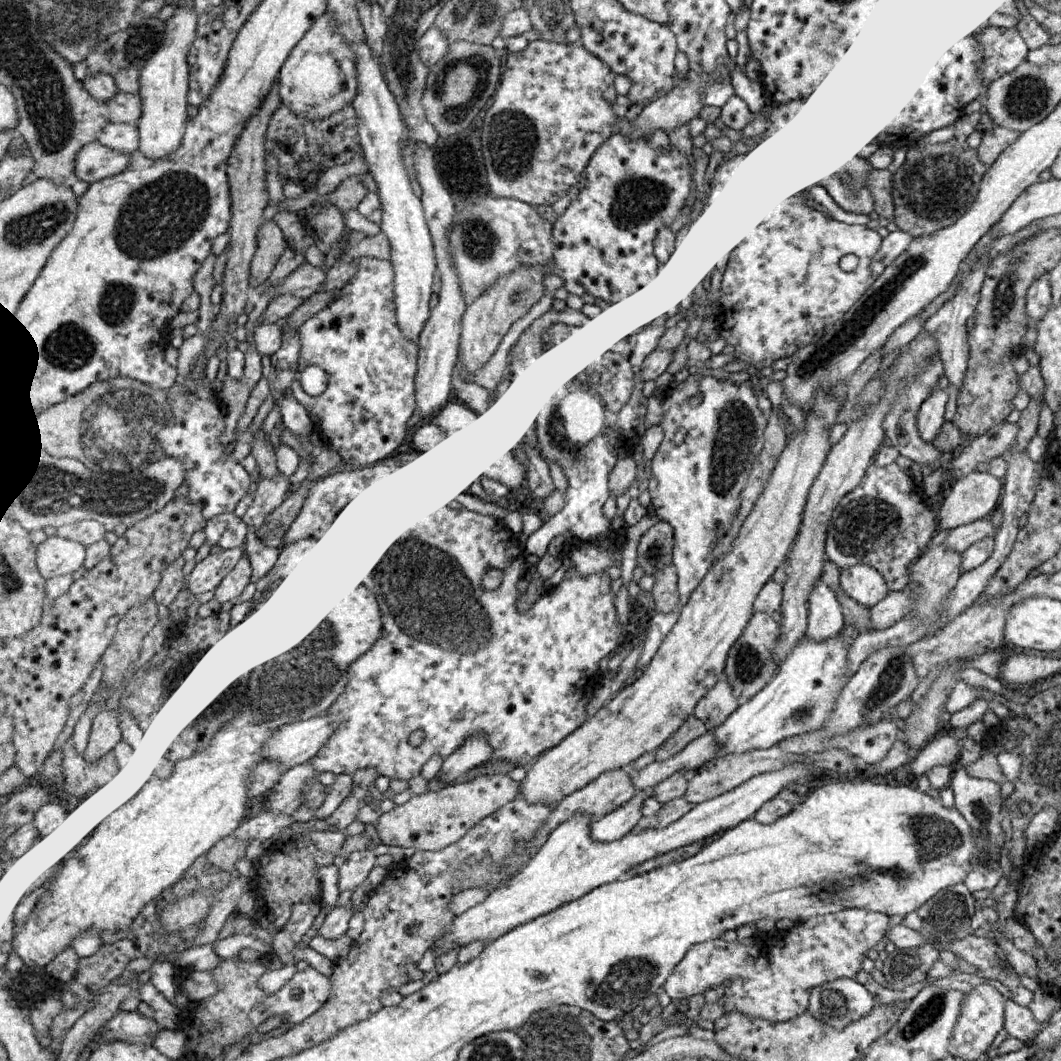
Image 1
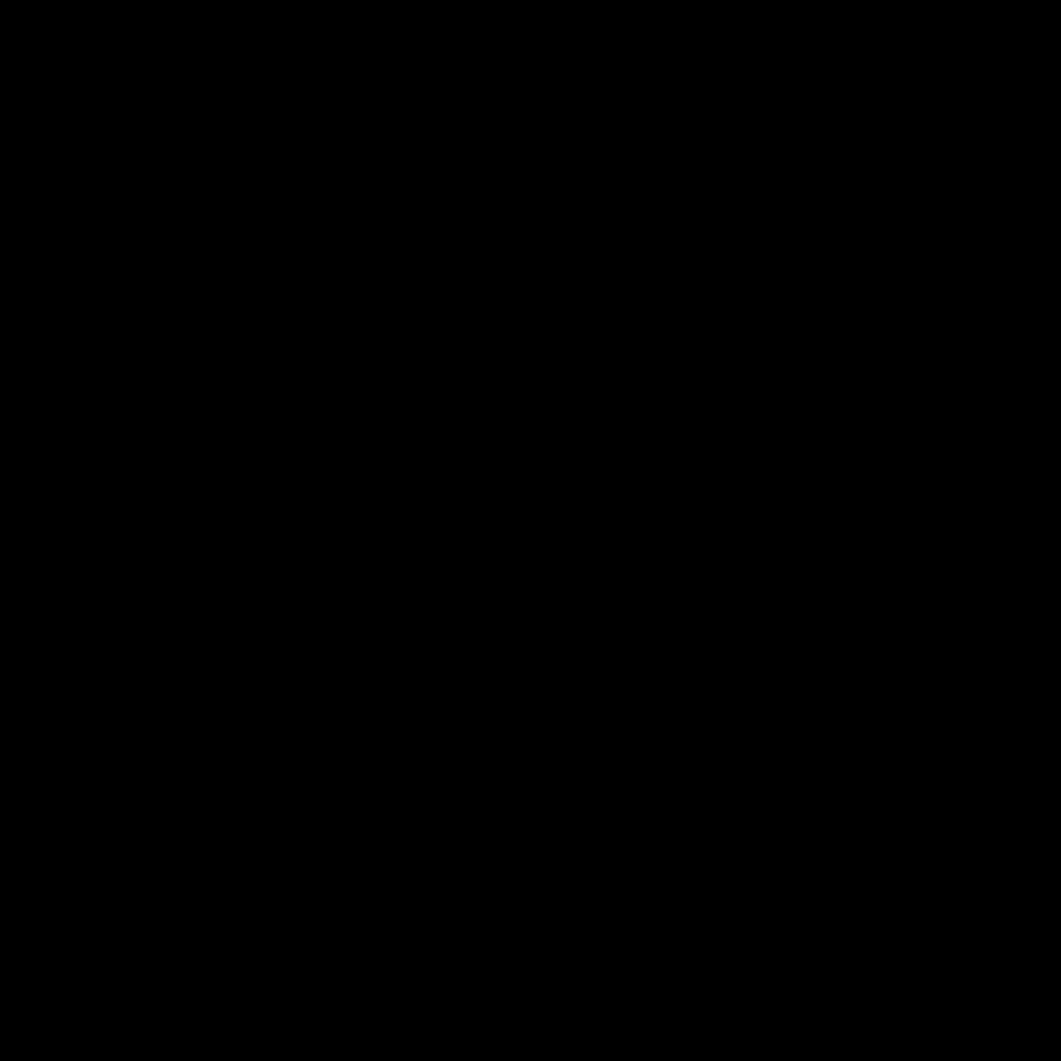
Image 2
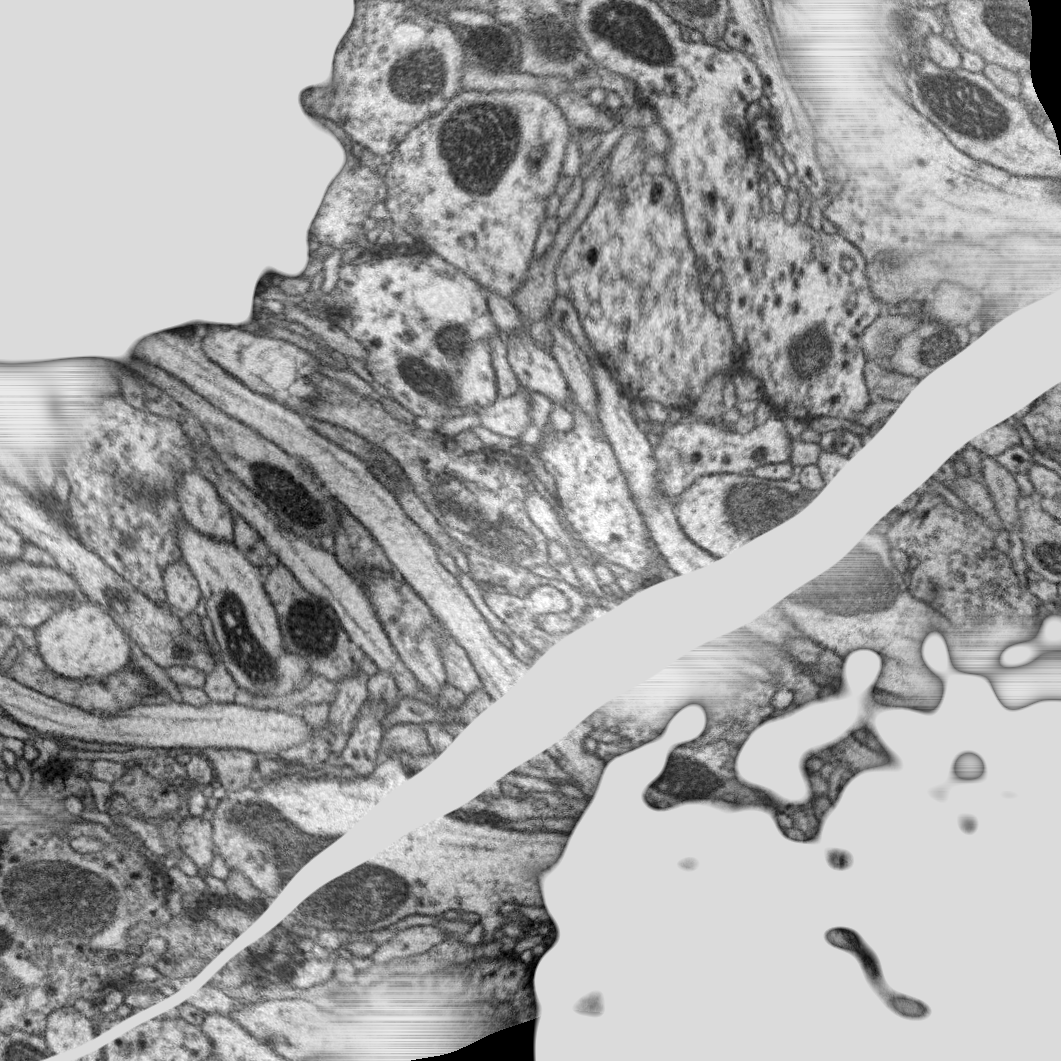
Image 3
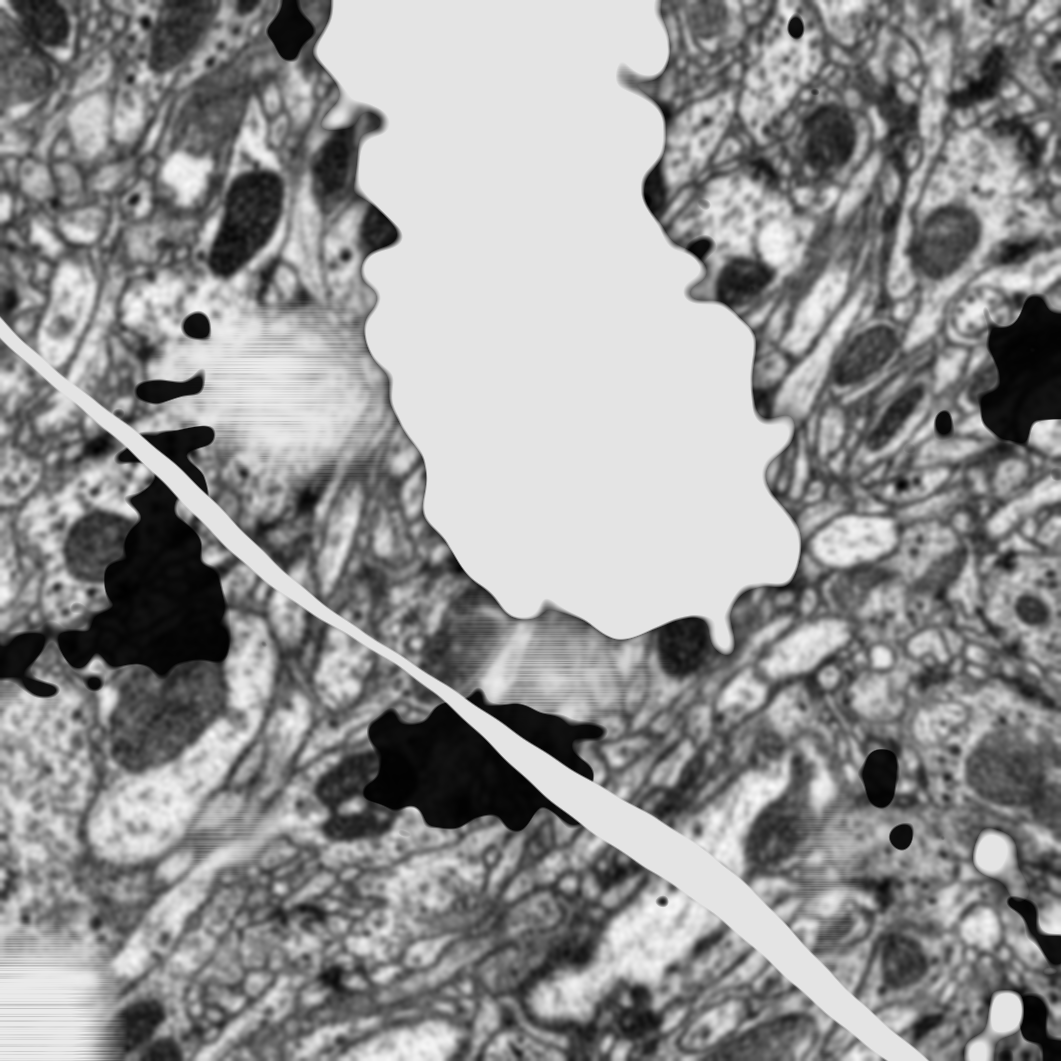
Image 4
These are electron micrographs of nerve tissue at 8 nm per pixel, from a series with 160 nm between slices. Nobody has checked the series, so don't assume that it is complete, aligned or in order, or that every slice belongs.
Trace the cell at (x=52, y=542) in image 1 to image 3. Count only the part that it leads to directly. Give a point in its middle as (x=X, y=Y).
(x=992, y=441)

